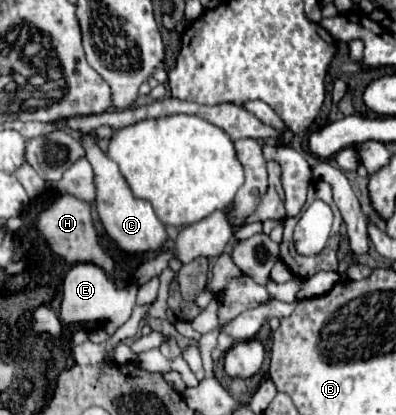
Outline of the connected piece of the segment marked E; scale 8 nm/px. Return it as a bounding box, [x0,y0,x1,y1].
[61,262,137,334]

